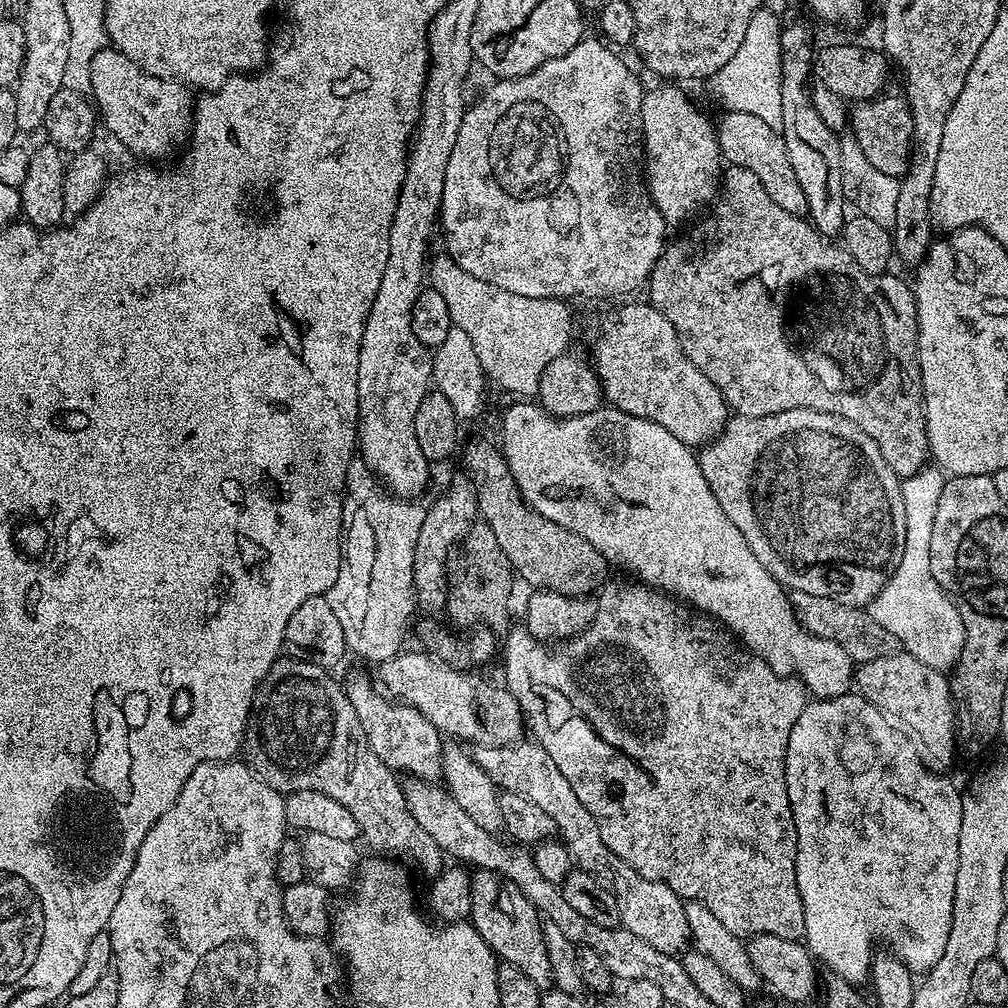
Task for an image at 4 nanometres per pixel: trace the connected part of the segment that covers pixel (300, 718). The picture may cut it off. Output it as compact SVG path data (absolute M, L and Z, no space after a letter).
M278 658L272 663L266 678L256 688L248 728L244 732L242 748L245 753L248 751L248 767L253 768L275 792L287 794L298 790L318 790L318 794L334 798L334 802L346 806L346 810L354 814L360 836L376 851L373 853L409 852L413 862L420 864L428 878L439 876L446 864L446 854L438 842L434 842L434 838L430 838L430 834L418 826L418 818L410 814L410 806L406 806L397 773L386 767L374 750L370 750L366 730L362 730L362 722L358 722L358 714L350 698L344 693L341 681L336 681L332 675L329 669L314 666L314 662L305 660Z

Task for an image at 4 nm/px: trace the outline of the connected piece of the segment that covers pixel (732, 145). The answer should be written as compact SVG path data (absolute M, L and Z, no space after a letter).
M725 111L720 124L715 125L716 141L720 147L721 157L728 164L737 164L751 170L758 177L758 182L766 186L766 194L776 205L782 206L795 216L807 217L806 194L802 194L802 186L798 186L798 178L794 178L794 166L790 166L790 154L786 154L786 142L777 129L766 126L762 118L754 118L754 114Z

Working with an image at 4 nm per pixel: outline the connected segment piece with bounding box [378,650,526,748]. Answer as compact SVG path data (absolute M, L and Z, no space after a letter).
M407 650L401 651L393 660L384 661L379 665L378 672L380 672L381 682L388 687L389 697L407 704L409 708L417 708L445 737L459 738L464 742L473 740L473 745L482 748L501 748L521 743L525 739L524 714L520 711L518 702L509 694L508 689L499 683L487 684L482 677L471 676L471 671L446 664L435 655L427 656L424 652L407 652Z

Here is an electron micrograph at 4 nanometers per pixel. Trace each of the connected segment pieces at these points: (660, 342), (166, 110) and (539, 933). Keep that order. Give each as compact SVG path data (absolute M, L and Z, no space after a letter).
M643 303L624 304L609 320L600 324L600 333L592 344L590 360L600 379L603 399L611 407L626 414L634 414L638 418L658 422L658 426L666 426L666 430L670 430L678 442L703 446L724 431L724 425L730 419L728 403L722 398L718 386L714 386L714 382L710 382L710 378L706 378L706 374L702 374L702 370L698 370L690 358L686 358L670 321L657 308L653 308L651 303Z
M106 46L98 54L94 54L94 62L90 64L90 96L99 119L108 127L108 132L128 152L141 156L144 162L160 162L167 156L172 156L176 151L189 143L192 134L192 114L194 111L194 96L185 85L174 80L154 78L138 66L138 62L130 62L126 54L117 48Z
M477 871L472 876L470 923L503 963L518 966L518 970L522 970L522 974L526 974L526 978L530 978L530 982L534 982L541 990L553 987L550 954L546 954L541 913L537 912L530 898L526 898L526 894L514 886L514 882L494 872Z

